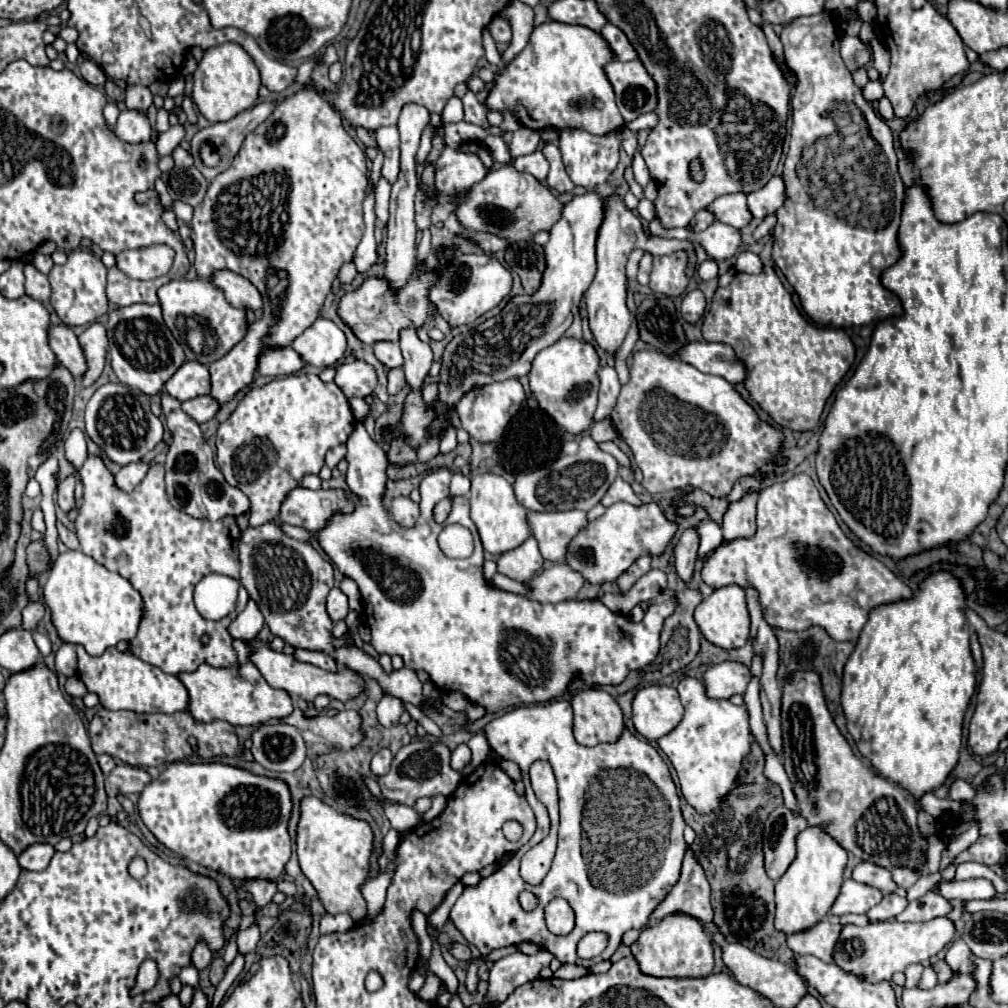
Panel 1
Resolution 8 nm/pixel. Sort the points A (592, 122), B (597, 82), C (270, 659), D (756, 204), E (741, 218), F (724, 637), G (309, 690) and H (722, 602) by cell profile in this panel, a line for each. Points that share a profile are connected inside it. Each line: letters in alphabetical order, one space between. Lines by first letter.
A B
C G
D
E
F H

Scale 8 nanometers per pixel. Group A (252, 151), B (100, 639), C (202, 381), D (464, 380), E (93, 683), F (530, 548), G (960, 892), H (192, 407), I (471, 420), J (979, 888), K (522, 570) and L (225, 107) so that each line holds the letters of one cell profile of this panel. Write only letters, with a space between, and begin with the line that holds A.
A
B
C
D
E
F K
G J
H
I
L

